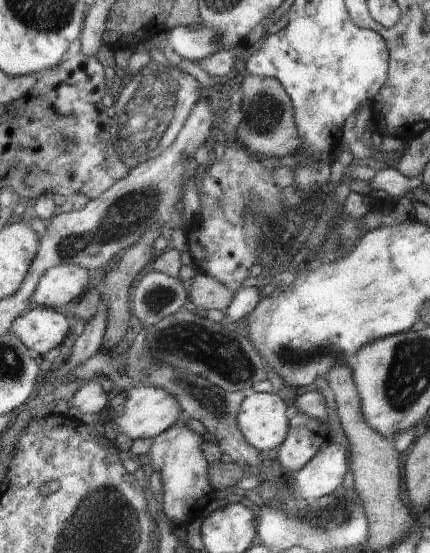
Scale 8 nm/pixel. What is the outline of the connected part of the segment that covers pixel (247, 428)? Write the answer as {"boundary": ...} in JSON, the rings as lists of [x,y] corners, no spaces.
{"boundary":[[[273,391],[252,392],[242,400],[237,424],[246,441],[259,452],[276,450],[286,439],[289,430],[287,404]]]}

